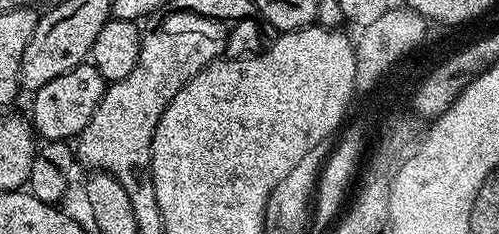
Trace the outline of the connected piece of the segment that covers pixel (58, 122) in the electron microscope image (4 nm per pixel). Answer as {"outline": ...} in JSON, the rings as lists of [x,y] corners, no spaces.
{"outline":[[[88,61],[70,69],[70,73],[62,73],[62,77],[54,77],[54,81],[42,85],[42,89],[38,89],[31,96],[30,122],[33,131],[41,140],[49,143],[75,140],[82,133],[82,129],[90,125],[90,117],[94,117],[94,109],[98,109],[105,90],[106,80],[102,73],[98,73],[98,69]]]}

